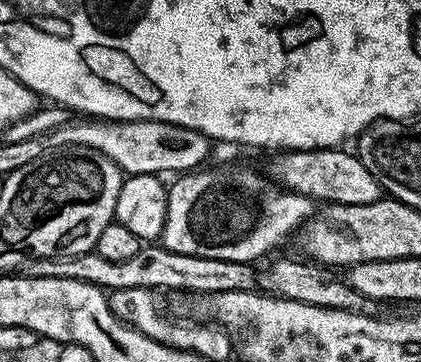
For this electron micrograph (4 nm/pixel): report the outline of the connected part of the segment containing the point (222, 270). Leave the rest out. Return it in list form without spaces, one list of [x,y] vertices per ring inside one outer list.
[[[151,242],[141,246],[133,258],[111,262],[109,258],[97,255],[94,250],[80,256],[54,256],[48,260],[32,260],[26,265],[29,276],[45,278],[69,278],[96,284],[104,290],[117,288],[168,288],[171,292],[191,292],[212,296],[222,292],[250,292],[256,287],[257,272],[251,264],[229,262],[221,258],[197,258],[193,254],[177,254],[163,247],[162,243]]]

